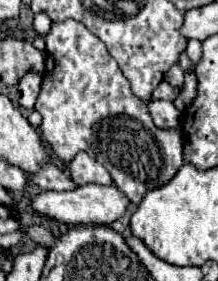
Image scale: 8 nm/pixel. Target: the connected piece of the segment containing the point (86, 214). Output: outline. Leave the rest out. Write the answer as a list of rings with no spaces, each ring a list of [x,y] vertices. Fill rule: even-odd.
[[[83,185],[77,187],[73,191],[43,191],[41,195],[37,195],[31,203],[31,207],[41,213],[41,215],[49,215],[55,217],[57,221],[65,223],[65,225],[111,225],[113,221],[117,221],[119,217],[123,217],[123,213],[129,207],[129,199],[127,195],[115,187],[115,185]]]

